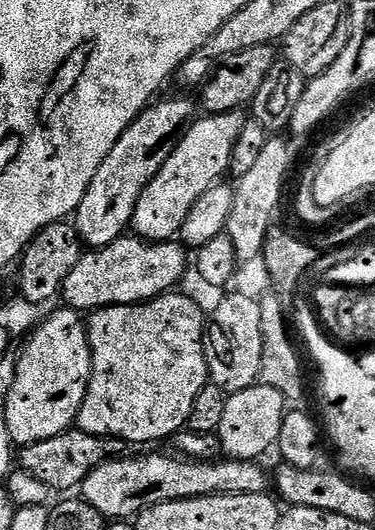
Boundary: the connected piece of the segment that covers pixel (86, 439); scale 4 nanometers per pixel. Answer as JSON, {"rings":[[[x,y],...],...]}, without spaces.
{"rings":[[[70,428],[54,439],[42,439],[38,443],[23,446],[18,453],[19,468],[26,470],[34,479],[38,479],[49,490],[72,489],[83,486],[86,475],[98,468],[103,461],[119,459],[125,456],[126,445],[123,441],[111,437],[95,437],[78,428]]]}

